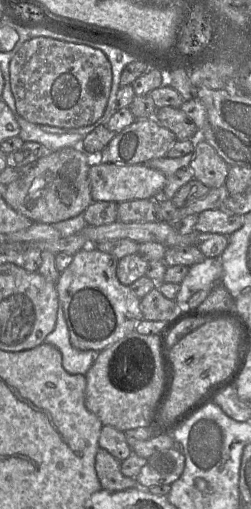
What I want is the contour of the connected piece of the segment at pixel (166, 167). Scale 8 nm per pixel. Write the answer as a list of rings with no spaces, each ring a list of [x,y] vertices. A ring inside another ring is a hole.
[[[189,153],[180,158],[155,158],[142,164],[159,170],[165,175],[166,184],[160,197],[171,200],[183,185],[193,179],[191,170],[192,159],[193,153]]]

